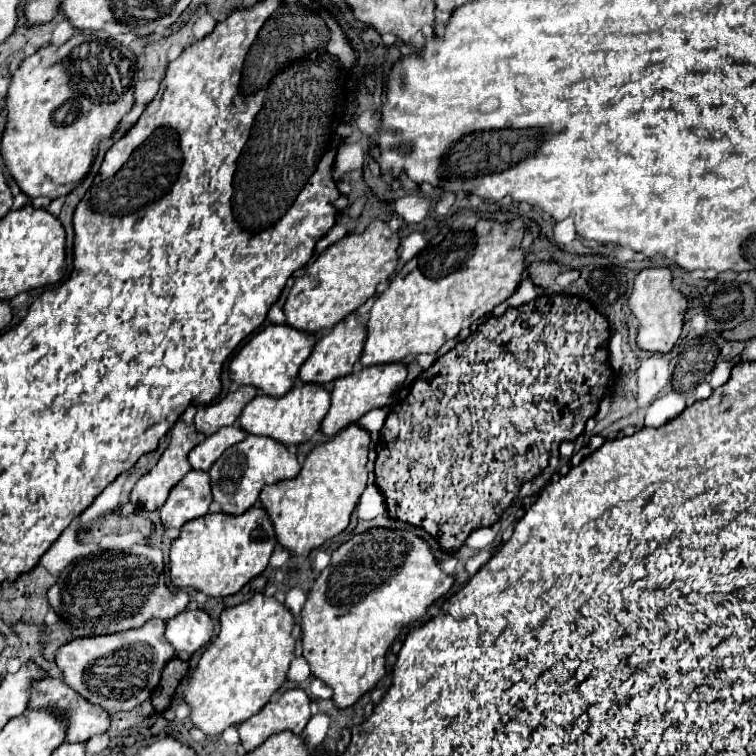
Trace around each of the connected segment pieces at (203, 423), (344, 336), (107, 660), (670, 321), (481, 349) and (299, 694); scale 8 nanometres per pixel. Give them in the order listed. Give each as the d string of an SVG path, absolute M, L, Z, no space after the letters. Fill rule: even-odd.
M246 385L246 387L238 387L236 391L224 395L216 403L198 407L198 413L194 417L196 431L204 435L212 435L220 427L234 425L238 415L246 407L246 403L250 403L256 395L258 395L258 389L252 385Z
M348 315L346 319L342 319L338 325L334 325L328 333L324 333L316 345L312 355L308 357L308 361L300 367L300 375L298 379L302 383L316 383L316 385L328 385L332 383L336 377L344 377L348 373L352 373L354 363L360 359L362 355L362 345L366 341L366 327L356 323L356 315Z
M152 619L138 629L72 639L58 647L54 661L62 671L64 683L80 693L86 701L100 705L108 713L132 711L150 697L152 689L162 677L160 673L164 665L176 655L164 637L164 625L164 621Z
M666 267L642 269L634 281L634 289L628 299L628 307L630 307L632 315L638 319L638 335L636 335L638 349L648 351L648 353L672 351L672 347L676 345L680 331L682 331L688 301L680 291L676 291L672 287L670 269L666 269Z
M554 295L554 297L536 297L534 301L510 307L500 317L490 317L478 329L464 341L460 341L454 349L450 349L446 355L438 357L426 371L418 375L414 385L410 387L404 401L400 401L396 407L390 409L386 423L380 431L380 441L376 445L376 467L374 467L374 485L384 495L388 515L392 519L406 521L410 525L422 527L430 537L434 537L440 543L442 551L458 551L468 535L478 527L492 527L504 509L512 503L512 499L518 495L520 487L534 479L546 465L550 457L558 457L558 445L562 441L574 441L586 427L586 421L598 413L600 399L606 393L606 381L612 379L612 371L608 367L608 337L610 327L608 319L600 315L594 307L590 307L584 299L572 297L572 295Z
M288 689L278 699L266 703L260 713L252 715L238 727L244 751L254 751L270 735L292 731L300 735L310 719L310 697L302 689Z

